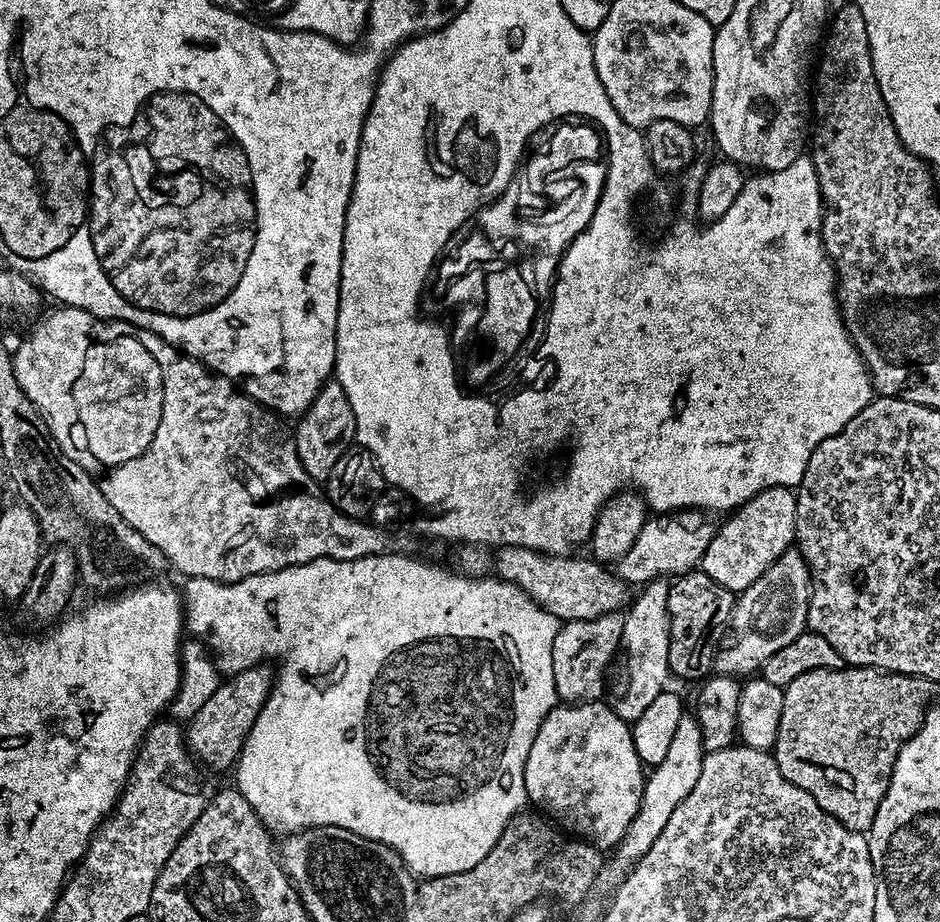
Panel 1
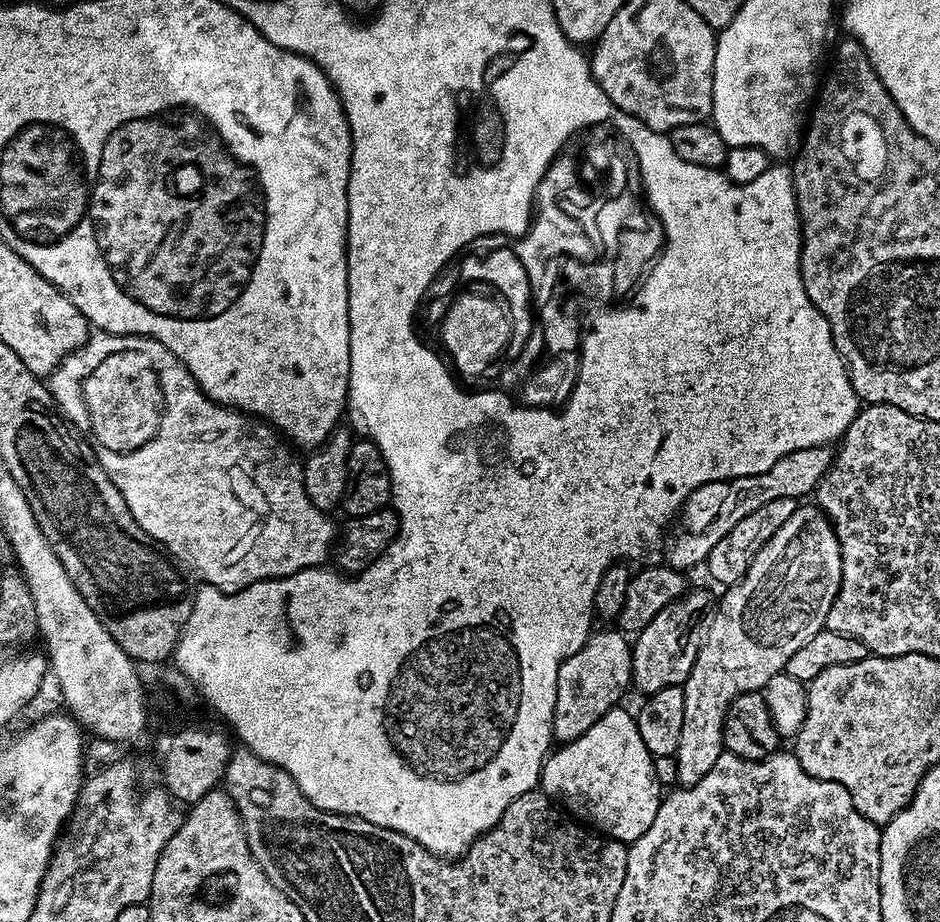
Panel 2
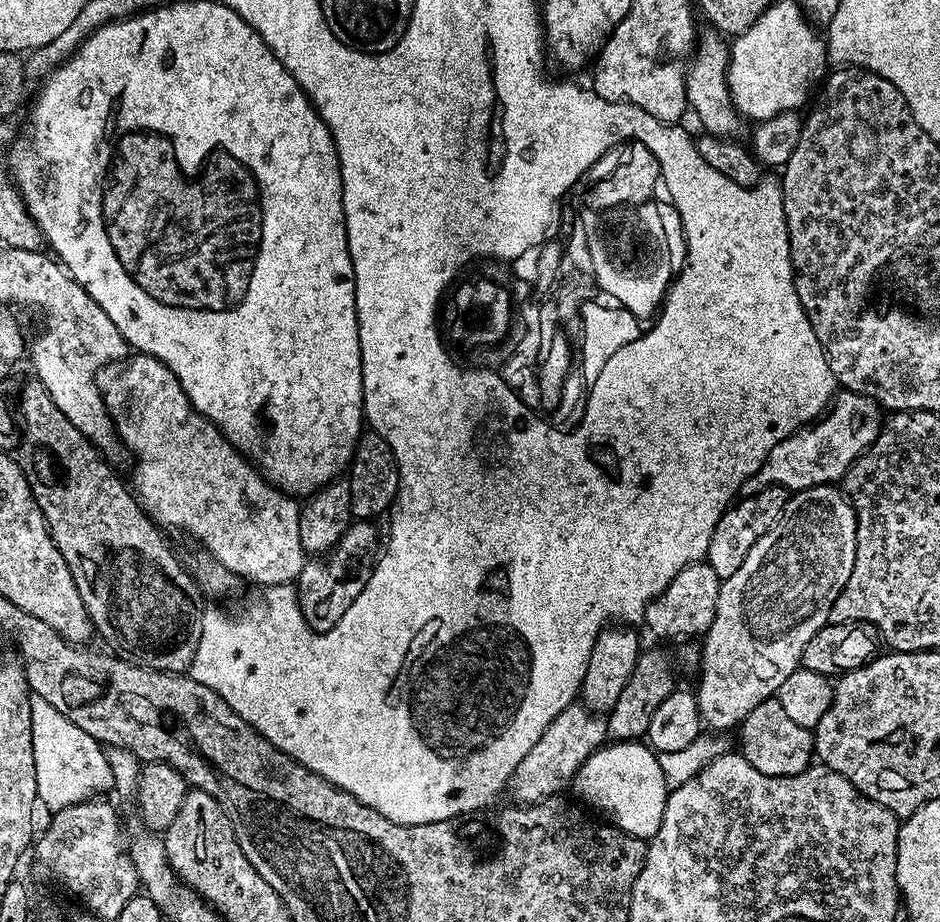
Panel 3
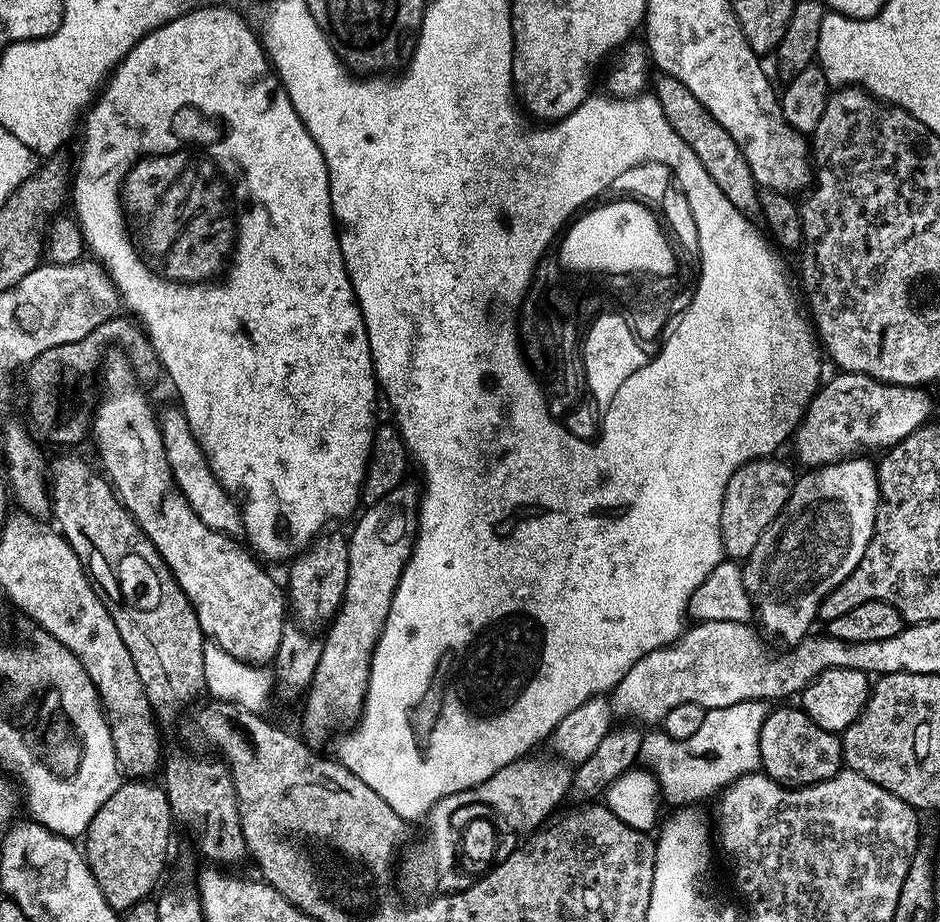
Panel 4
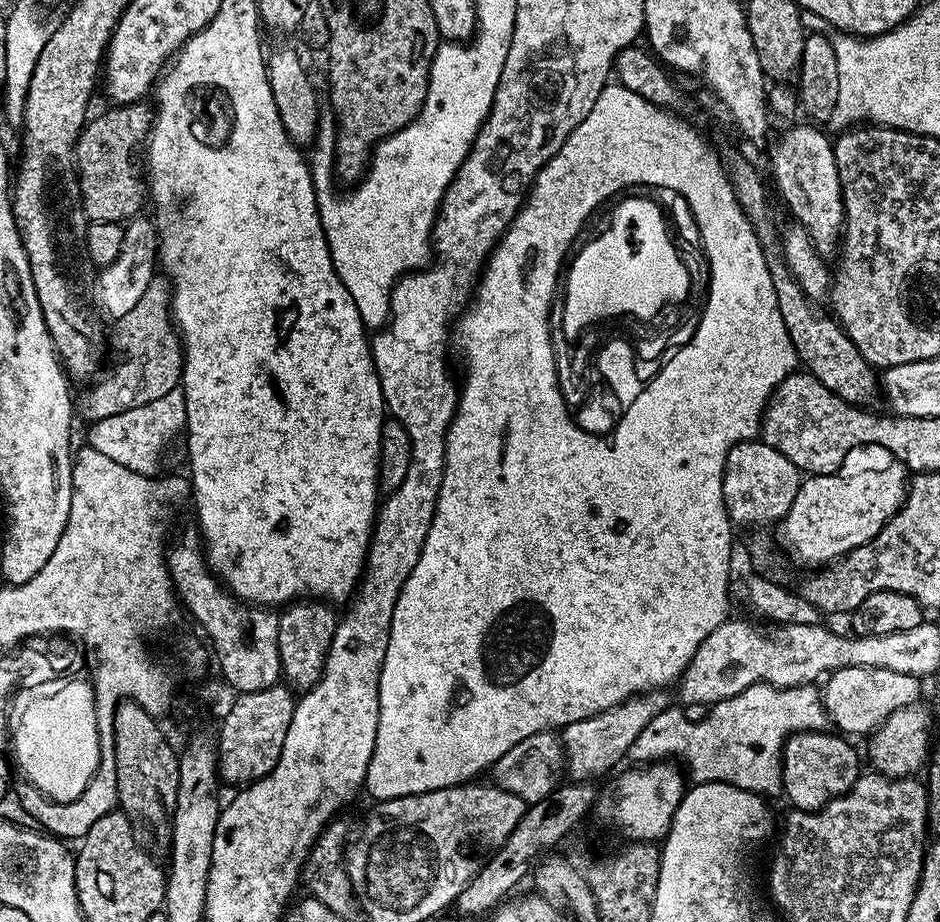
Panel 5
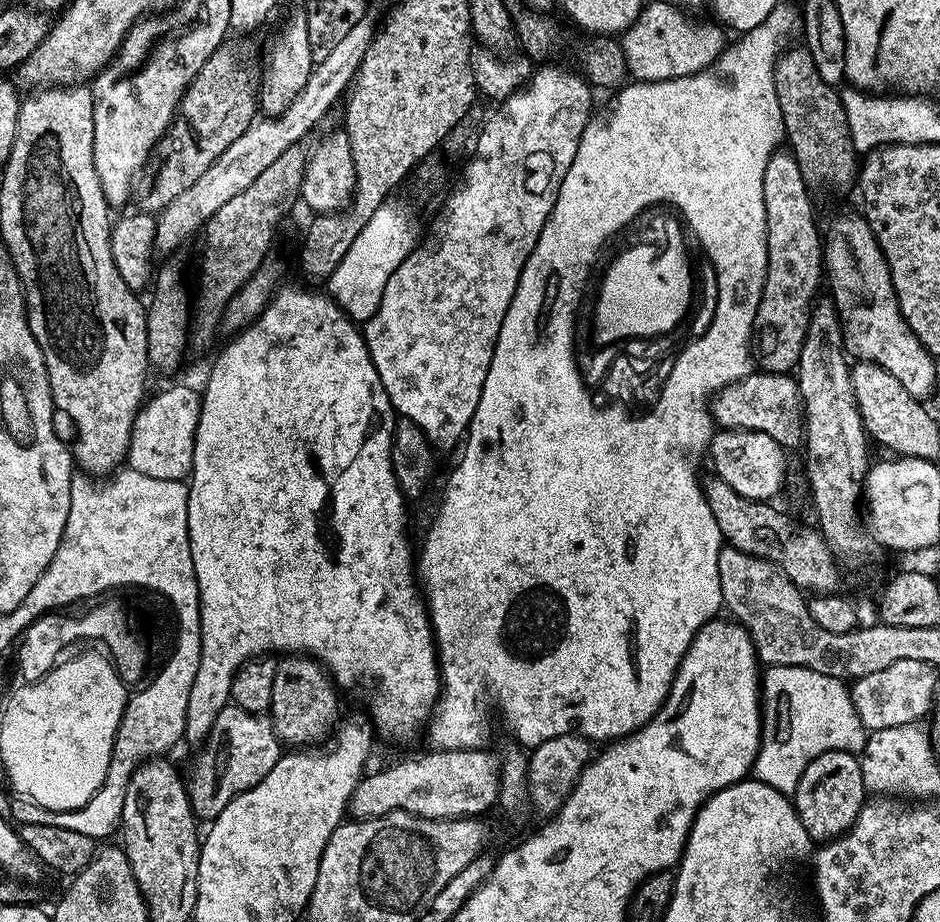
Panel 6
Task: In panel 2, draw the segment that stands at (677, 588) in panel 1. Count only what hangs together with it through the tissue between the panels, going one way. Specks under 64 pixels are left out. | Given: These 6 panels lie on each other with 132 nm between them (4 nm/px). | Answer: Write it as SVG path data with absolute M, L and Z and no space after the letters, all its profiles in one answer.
M696 588L685 591L670 606L658 610L654 618L643 628L641 632L635 633L632 644L632 684L643 694L651 694L662 690L664 687L681 687L688 681L690 670L698 658L698 650L704 645L704 639L708 633L710 622L714 618L716 609L714 607L714 596L704 588Z

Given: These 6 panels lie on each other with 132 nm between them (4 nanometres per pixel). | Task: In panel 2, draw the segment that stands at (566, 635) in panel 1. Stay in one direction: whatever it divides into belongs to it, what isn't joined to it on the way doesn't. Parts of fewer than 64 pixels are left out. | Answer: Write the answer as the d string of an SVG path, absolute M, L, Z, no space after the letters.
M619 630L593 631L582 648L570 654L558 670L556 701L552 715L552 735L557 741L567 742L587 736L598 718L613 711L632 684L632 644Z

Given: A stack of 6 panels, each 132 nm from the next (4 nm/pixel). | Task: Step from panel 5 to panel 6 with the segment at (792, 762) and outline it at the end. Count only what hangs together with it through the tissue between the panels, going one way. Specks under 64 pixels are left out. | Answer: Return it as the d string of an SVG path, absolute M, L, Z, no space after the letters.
M828 752L814 758L798 782L794 803L809 840L827 842L847 832L866 803L859 759L849 752Z

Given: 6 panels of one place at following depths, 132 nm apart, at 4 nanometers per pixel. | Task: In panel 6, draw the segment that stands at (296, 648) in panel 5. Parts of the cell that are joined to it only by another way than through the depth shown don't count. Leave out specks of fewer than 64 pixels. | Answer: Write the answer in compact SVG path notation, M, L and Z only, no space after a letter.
M288 654L276 665L274 674L274 694L270 719L272 728L276 732L281 745L284 746L312 746L315 740L320 740L324 735L331 733L334 728L332 719L336 716L336 692L333 681L330 679L325 667L319 660L303 654Z

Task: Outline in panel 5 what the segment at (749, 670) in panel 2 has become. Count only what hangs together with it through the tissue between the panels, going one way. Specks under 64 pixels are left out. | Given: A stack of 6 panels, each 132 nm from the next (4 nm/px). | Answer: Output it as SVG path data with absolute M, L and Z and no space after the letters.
M867 444L865 448L850 450L848 460L872 460L872 468L849 467L843 474L834 476L809 475L801 483L794 498L794 506L790 506L783 520L779 521L779 547L786 556L788 551L794 563L812 568L808 570L827 566L833 560L853 552L858 546L870 542L904 503L906 469L894 458L894 454L890 454L890 450Z

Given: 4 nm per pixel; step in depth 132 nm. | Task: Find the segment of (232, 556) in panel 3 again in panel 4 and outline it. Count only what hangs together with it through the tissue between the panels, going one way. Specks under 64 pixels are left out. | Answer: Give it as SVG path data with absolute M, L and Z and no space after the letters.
M173 406L164 412L164 417L159 417L160 433L164 443L165 457L168 459L168 466L172 471L172 481L176 483L181 496L186 498L186 502L202 518L206 526L210 526L219 532L236 534L242 528L242 508L236 504L228 489L221 486L216 480L216 475L210 470L208 460L204 456L204 451L200 448L200 443L194 438L190 426L186 422L183 411L179 407Z

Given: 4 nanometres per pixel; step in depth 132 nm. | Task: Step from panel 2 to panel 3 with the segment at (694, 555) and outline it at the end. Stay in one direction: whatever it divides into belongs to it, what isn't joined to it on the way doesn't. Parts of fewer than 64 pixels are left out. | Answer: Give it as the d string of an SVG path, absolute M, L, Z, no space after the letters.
M847 390L837 391L830 407L819 419L811 424L805 424L797 432L790 434L782 442L778 442L774 450L770 450L764 465L753 476L746 478L746 482L740 487L740 496L753 496L758 490L768 488L772 484L779 484L780 487L788 489L789 493L795 494L812 488L816 484L835 485L843 481L852 463L863 452L867 452L872 447L872 443L879 438L882 431L882 416L880 420L880 415L882 415L880 405L868 396Z

